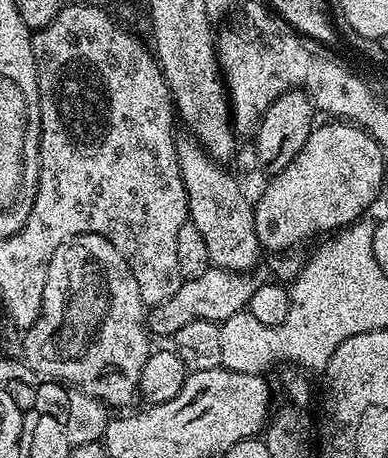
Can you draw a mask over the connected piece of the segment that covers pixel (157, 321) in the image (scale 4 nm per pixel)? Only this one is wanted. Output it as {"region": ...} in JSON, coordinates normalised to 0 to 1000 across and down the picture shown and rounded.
{"region":[[[539,585],[531,594],[521,594],[521,603],[479,607],[459,629],[459,638],[448,638],[448,646],[438,646],[438,655],[415,659],[410,668],[389,670],[376,694],[379,718],[394,731],[448,734],[459,725],[459,716],[492,707],[500,699],[541,699],[559,707],[577,703],[637,670],[644,646],[655,646],[665,622],[660,603],[649,594]]]}

